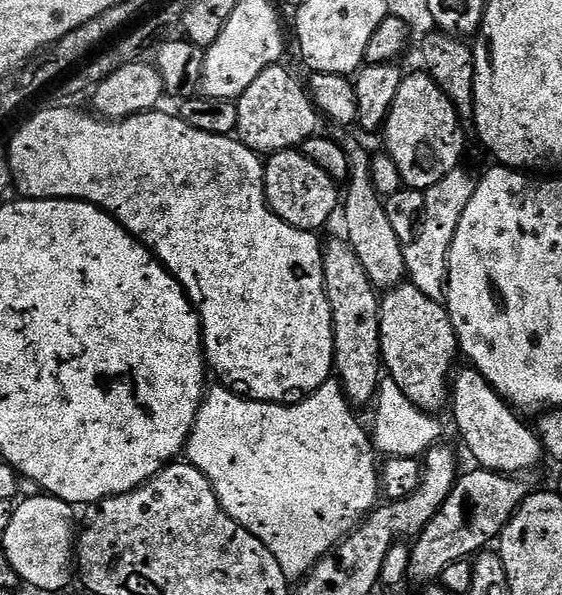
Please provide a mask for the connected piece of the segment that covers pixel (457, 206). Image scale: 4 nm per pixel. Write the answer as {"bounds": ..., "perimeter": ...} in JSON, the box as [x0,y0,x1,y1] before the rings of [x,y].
{"bounds":[403,169,475,301],"perimeter":[[[459,169],[436,181],[436,185],[424,193],[424,213],[418,235],[411,243],[405,244],[403,255],[405,278],[426,297],[439,301],[446,298],[446,272],[450,269],[452,237],[456,237],[460,217],[464,217],[464,209],[468,209],[468,201],[472,201],[475,182],[475,176],[470,176],[466,169]]]}

